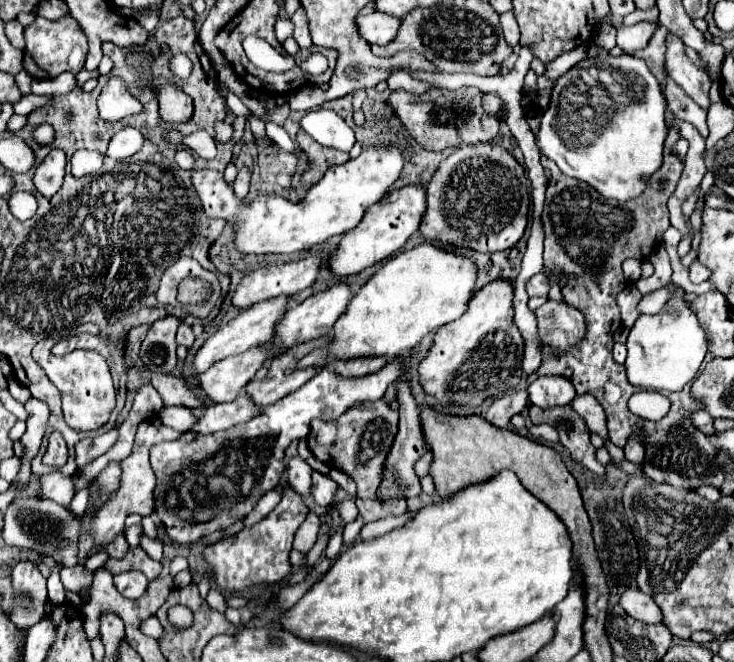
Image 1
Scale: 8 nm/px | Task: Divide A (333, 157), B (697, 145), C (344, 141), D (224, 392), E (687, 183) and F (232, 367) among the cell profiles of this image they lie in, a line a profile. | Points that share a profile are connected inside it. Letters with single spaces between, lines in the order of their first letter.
A
B E
C
D F

